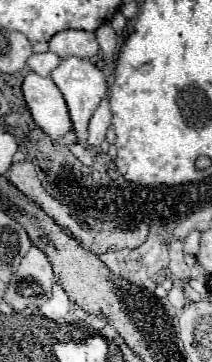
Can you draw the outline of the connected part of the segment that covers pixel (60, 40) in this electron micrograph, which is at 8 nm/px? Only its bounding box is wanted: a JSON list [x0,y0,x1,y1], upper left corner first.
[50,31,98,59]

